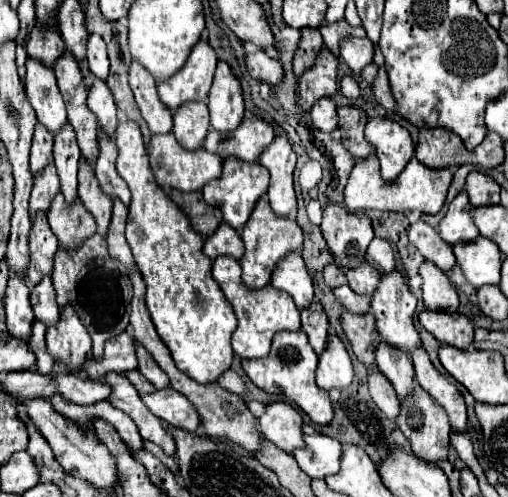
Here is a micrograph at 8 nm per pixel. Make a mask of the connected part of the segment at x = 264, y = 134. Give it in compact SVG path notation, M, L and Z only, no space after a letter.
M253 116L251 120L245 118L233 134L227 134L223 138L219 132L209 130L205 138L205 150L221 156L223 160L235 156L241 162L253 164L259 160L263 150L273 142L273 138L275 138L273 128L261 118Z

